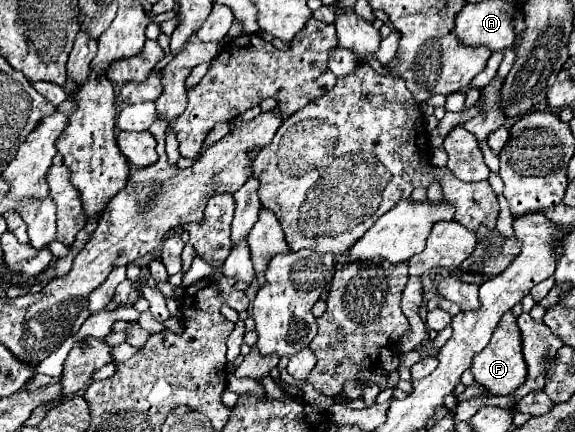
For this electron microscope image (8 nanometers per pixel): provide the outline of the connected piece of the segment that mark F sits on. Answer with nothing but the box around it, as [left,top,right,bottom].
[470,313,526,395]

